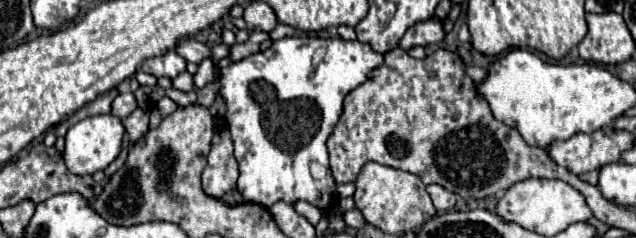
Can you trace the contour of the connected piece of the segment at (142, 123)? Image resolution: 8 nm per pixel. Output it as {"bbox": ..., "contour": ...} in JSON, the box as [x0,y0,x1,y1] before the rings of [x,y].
{"bbox":[122,109,150,145],"contour":[[[144,109],[132,111],[132,113],[122,121],[122,123],[124,123],[124,129],[128,131],[130,145],[134,145],[136,141],[140,141],[140,139],[146,135],[146,131],[148,131],[148,121],[150,121],[150,117],[148,117],[148,111],[144,111]]]}

